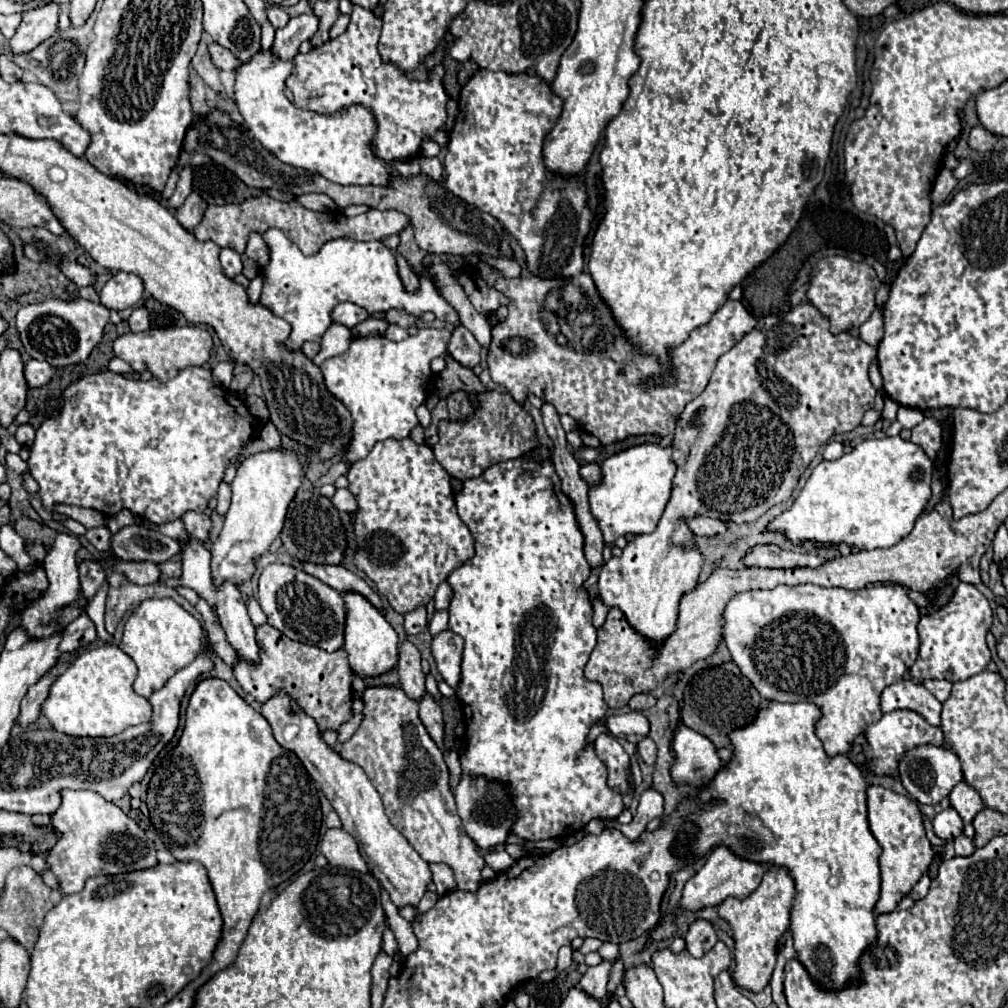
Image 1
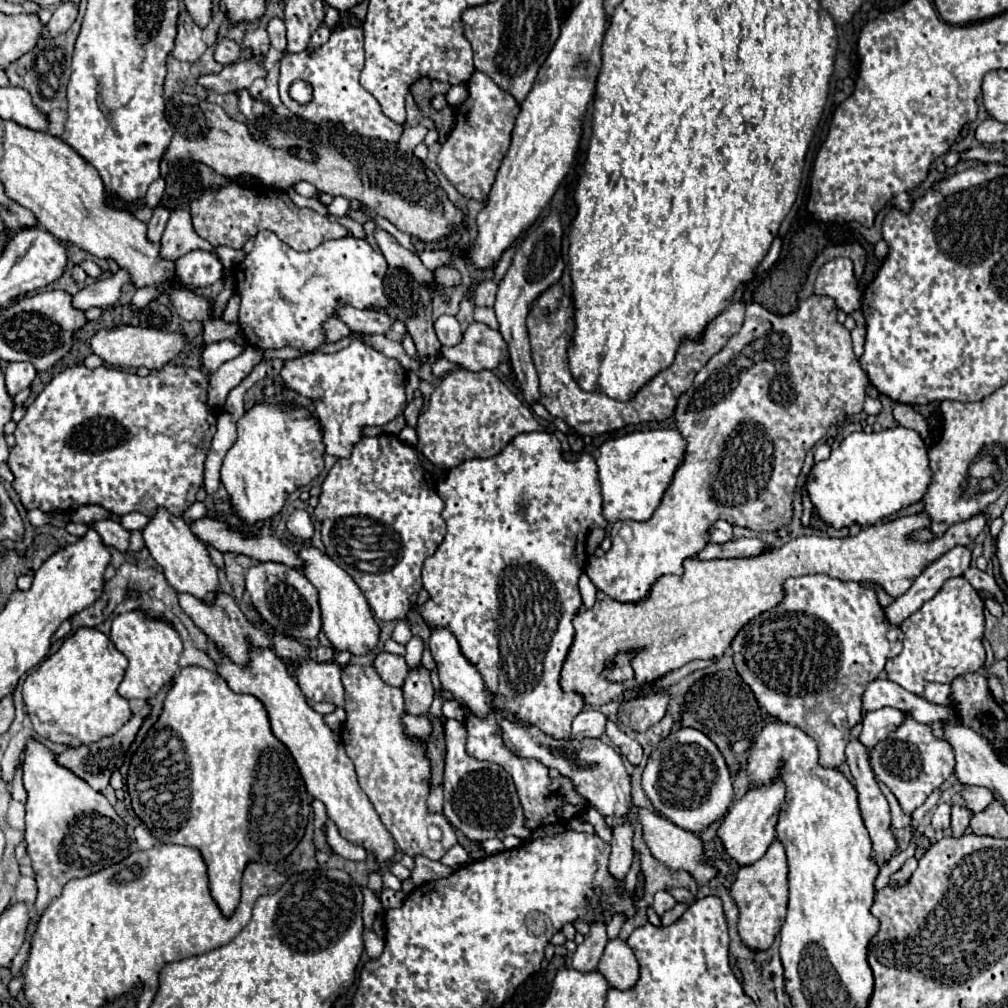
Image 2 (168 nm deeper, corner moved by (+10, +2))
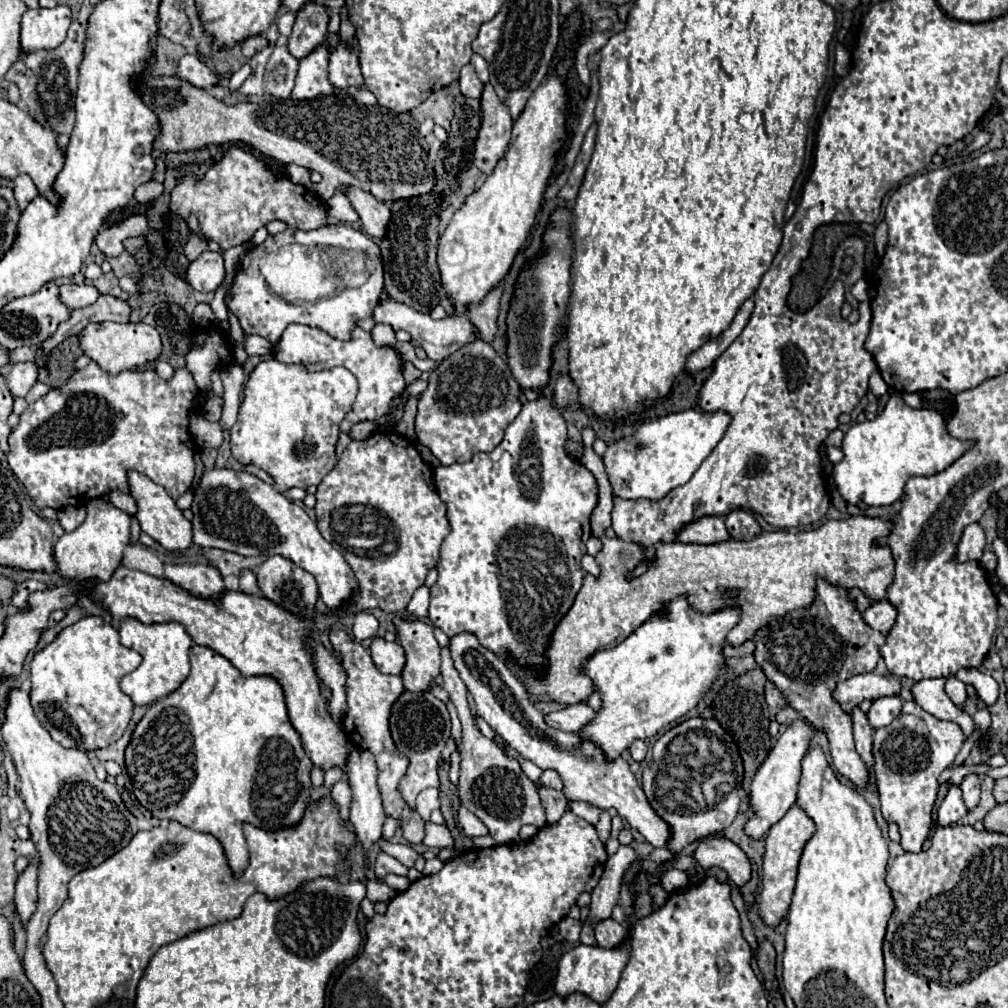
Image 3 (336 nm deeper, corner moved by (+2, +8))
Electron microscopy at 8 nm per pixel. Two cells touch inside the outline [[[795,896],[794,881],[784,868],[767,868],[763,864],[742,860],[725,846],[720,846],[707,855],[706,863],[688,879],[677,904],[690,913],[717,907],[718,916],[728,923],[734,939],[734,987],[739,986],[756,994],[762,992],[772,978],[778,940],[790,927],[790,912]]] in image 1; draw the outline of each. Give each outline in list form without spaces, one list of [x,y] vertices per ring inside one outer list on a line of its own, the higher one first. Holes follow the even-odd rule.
[[[720,846],[707,855],[706,863],[688,879],[677,904],[682,910],[692,913],[707,907],[718,907],[730,897],[744,900],[758,888],[767,869],[766,865],[737,858],[728,848]]]
[[[769,867],[760,881],[758,888],[744,898],[728,898],[717,907],[720,919],[725,920],[731,928],[734,939],[732,952],[732,982],[748,992],[762,992],[770,983],[774,966],[776,966],[778,940],[790,927],[790,912],[796,890],[794,881],[784,868]]]

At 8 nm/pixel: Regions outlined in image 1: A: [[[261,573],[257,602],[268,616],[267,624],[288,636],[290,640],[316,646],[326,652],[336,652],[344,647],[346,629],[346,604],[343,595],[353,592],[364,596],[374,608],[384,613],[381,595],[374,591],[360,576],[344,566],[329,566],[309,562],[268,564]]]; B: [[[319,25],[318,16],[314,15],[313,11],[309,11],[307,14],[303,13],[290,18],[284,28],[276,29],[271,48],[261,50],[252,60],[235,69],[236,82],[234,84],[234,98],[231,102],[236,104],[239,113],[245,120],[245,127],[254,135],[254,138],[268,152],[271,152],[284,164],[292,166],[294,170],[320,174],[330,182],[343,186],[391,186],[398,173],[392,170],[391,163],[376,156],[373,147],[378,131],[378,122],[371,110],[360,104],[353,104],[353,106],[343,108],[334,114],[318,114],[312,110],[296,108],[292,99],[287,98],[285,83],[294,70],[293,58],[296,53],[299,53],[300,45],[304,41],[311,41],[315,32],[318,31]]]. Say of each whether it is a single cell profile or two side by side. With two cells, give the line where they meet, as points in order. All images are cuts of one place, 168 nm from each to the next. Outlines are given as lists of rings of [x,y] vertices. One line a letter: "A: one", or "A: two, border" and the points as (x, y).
A: two, border (294, 564), (296, 567), (337, 589), (342, 595)
B: two, border (271, 46), (271, 49), (283, 59), (292, 59)

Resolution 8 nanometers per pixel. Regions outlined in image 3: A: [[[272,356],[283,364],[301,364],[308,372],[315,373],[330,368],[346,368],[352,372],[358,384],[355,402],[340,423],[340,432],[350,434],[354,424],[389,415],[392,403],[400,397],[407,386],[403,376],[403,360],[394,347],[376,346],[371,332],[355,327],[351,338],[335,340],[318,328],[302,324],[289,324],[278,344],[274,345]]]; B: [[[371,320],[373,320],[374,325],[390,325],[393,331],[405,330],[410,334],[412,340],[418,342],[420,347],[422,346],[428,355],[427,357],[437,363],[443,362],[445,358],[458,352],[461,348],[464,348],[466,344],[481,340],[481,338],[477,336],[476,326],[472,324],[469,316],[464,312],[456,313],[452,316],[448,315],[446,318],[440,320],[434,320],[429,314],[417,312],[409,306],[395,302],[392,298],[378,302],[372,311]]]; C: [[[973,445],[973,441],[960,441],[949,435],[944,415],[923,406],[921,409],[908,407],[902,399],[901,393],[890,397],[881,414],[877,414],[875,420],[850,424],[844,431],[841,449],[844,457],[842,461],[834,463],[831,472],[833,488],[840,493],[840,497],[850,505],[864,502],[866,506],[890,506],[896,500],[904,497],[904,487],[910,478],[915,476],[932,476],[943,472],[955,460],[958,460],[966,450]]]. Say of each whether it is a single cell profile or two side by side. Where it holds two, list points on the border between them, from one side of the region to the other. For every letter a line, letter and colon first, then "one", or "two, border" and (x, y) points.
A: one
B: one
C: one

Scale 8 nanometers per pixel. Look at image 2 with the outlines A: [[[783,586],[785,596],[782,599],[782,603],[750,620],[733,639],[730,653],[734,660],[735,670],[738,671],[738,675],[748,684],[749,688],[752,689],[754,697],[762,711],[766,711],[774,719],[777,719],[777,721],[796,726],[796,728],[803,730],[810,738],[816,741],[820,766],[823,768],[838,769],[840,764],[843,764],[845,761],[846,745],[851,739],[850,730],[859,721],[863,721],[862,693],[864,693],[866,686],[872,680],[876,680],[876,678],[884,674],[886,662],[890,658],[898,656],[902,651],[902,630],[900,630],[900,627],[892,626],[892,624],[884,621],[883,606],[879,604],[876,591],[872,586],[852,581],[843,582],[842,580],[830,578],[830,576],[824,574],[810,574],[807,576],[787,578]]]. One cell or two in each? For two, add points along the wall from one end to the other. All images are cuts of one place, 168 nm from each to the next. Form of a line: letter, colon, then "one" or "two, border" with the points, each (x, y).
A: one

